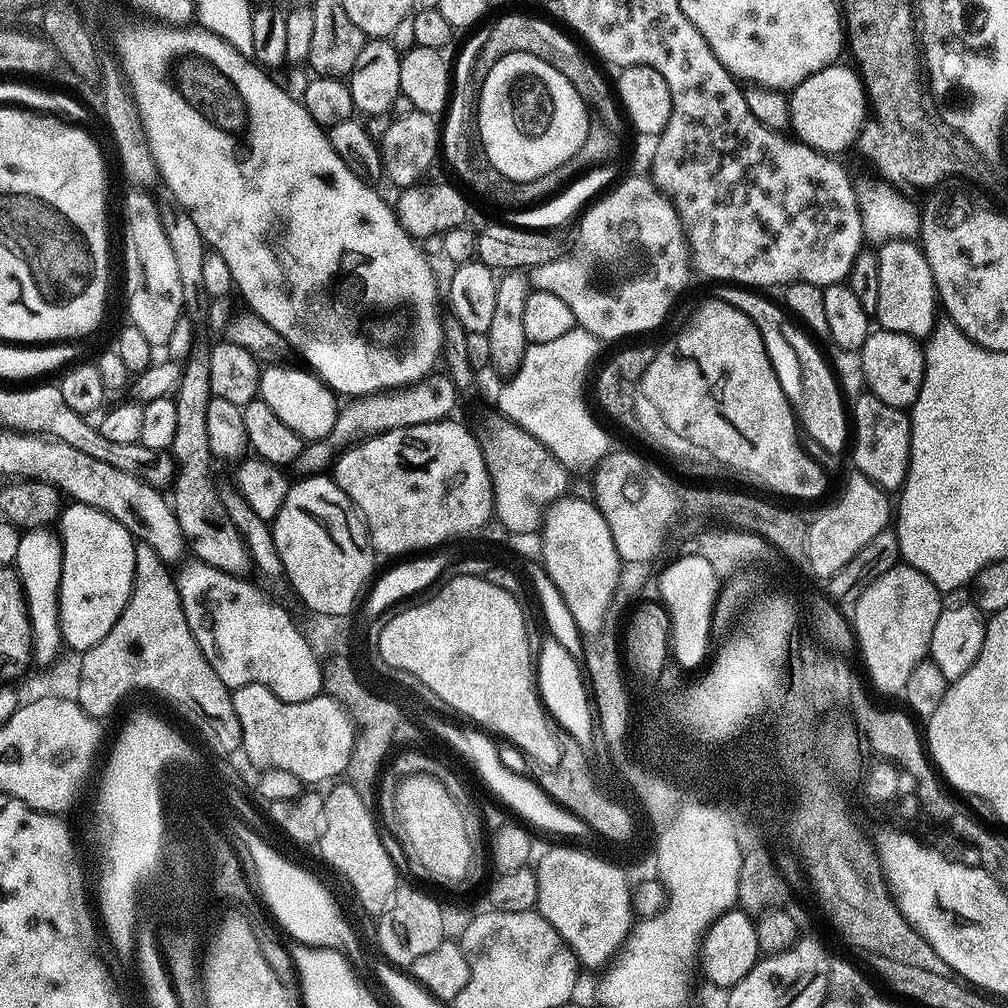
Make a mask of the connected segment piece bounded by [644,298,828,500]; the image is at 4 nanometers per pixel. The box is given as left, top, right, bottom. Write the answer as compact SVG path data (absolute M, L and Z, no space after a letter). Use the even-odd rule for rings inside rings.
M715 298L702 301L693 310L688 325L656 348L656 356L644 372L648 375L648 396L656 400L656 408L664 412L664 420L668 420L676 432L684 432L684 436L696 440L696 444L704 444L704 448L716 452L720 460L756 472L756 476L768 480L768 490L773 493L797 496L800 500L816 500L827 490L828 476L823 466L814 457L807 456L800 445L796 416L792 413L795 412L794 406L786 394L782 394L762 334L742 310Z

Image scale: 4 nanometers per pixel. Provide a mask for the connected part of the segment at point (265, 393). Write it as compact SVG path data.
M268 366L261 371L259 399L264 400L266 406L270 406L270 410L274 410L274 414L278 414L278 418L282 418L282 422L286 422L286 426L290 426L290 430L297 432L304 441L326 439L334 430L338 411L337 393L333 392L319 376L303 367L301 367L302 369L284 367L288 366Z

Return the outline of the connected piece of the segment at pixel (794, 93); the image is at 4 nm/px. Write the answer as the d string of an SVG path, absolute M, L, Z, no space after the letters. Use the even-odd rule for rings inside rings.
M837 62L810 74L810 78L791 89L788 113L799 143L809 144L821 154L840 154L836 152L844 152L859 141L870 116L870 99L859 71L852 66L847 68L844 62Z

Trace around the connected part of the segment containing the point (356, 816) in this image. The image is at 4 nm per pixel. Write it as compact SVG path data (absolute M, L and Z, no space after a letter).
M336 782L329 788L332 789L324 796L326 830L318 842L318 849L324 855L325 862L348 879L348 884L356 891L361 906L368 912L379 914L396 893L396 864L376 829L376 820L372 817L373 809L362 802L362 798L358 798L358 790L354 790L354 786L347 782Z

